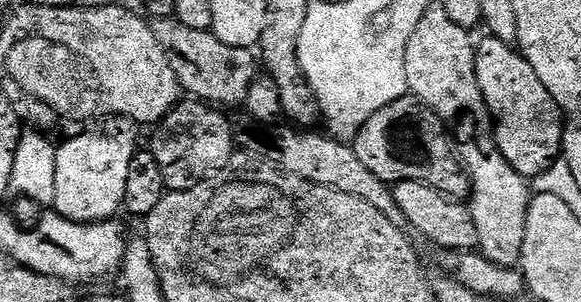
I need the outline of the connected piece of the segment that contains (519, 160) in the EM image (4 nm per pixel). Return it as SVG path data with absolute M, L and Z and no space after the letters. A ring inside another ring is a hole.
M490 35L484 38L475 45L475 78L479 95L483 98L483 108L489 117L491 112L493 136L509 167L522 177L533 179L560 160L564 122L541 79L537 79L533 67L529 67L518 48Z

